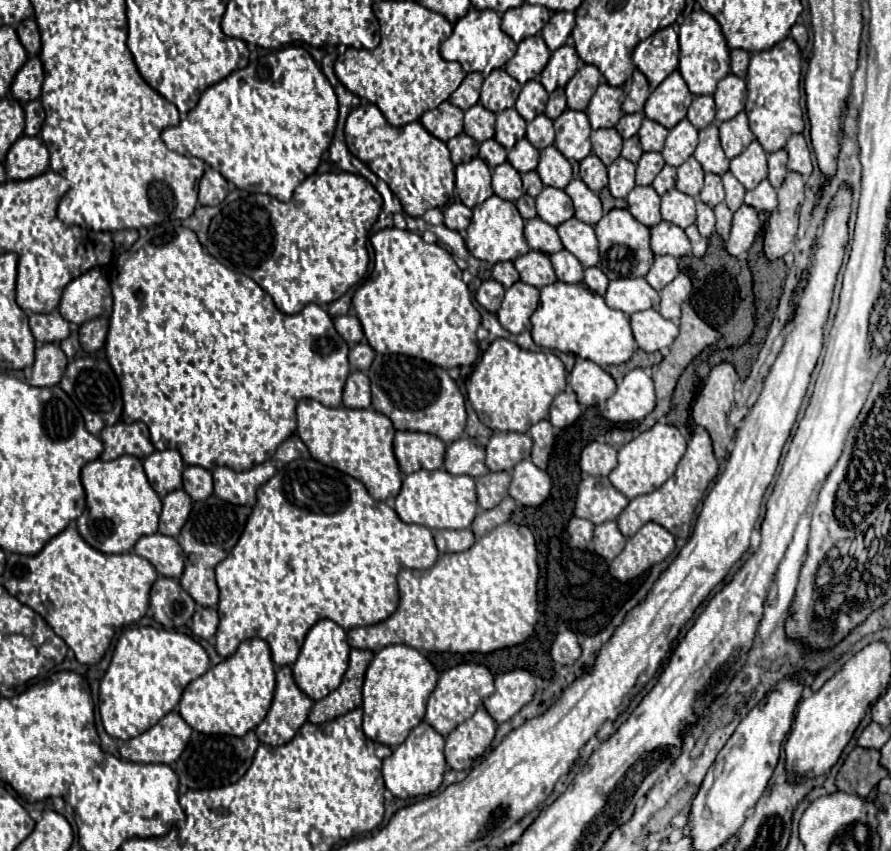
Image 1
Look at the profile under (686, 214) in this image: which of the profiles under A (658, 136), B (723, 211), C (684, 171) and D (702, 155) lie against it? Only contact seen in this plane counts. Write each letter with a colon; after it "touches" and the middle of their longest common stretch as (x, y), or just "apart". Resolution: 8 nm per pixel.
A: apart
B: apart
C: touches (685, 193)
D: apart

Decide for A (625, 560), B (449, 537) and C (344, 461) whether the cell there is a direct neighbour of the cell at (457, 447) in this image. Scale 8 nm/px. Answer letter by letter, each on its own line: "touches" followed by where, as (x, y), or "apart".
A: apart
B: apart
C: apart

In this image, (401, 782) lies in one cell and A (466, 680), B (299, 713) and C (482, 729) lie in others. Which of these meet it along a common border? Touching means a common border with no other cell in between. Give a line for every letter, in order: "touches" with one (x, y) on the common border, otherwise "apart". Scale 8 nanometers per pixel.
A: touches (434, 728)
B: apart
C: touches (444, 754)

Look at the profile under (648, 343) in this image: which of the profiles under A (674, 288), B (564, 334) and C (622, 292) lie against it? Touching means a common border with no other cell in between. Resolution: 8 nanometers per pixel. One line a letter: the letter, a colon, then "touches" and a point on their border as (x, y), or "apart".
A: touches (666, 317)
B: touches (632, 331)
C: touches (643, 309)

